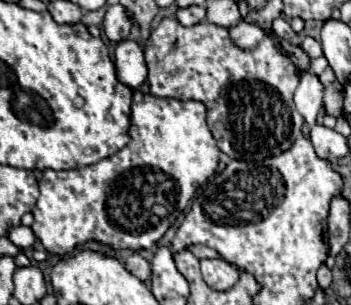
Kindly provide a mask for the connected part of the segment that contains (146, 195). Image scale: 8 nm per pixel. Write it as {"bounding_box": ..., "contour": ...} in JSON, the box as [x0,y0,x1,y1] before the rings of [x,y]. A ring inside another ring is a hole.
{"bounding_box":[33,91,219,255],"contour":[[[133,91],[131,125],[127,131],[129,143],[111,157],[95,165],[75,171],[43,171],[39,181],[39,199],[33,207],[33,233],[49,253],[63,255],[79,243],[101,241],[113,249],[151,249],[163,233],[185,211],[195,189],[207,181],[217,169],[219,147],[205,121],[205,105],[201,101],[179,101],[153,97],[143,91]]]}

